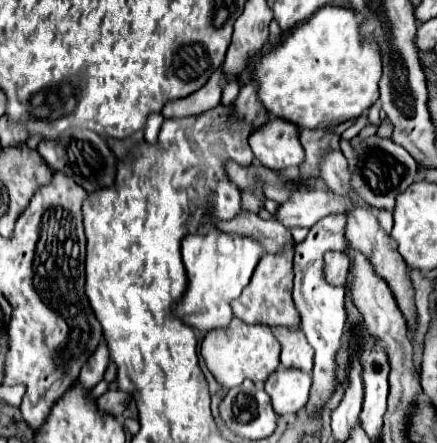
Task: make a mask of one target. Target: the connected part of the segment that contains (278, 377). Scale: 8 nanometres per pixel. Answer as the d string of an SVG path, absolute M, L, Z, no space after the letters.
M279 367L265 381L265 391L271 397L277 415L297 413L307 405L311 375L305 371Z

